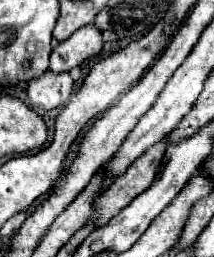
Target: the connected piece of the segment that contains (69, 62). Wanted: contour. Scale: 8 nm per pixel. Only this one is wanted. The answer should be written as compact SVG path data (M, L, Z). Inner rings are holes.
M90 24L82 30L76 30L66 42L54 46L50 54L50 70L52 72L70 72L74 66L82 64L86 58L96 56L102 50L102 32Z

